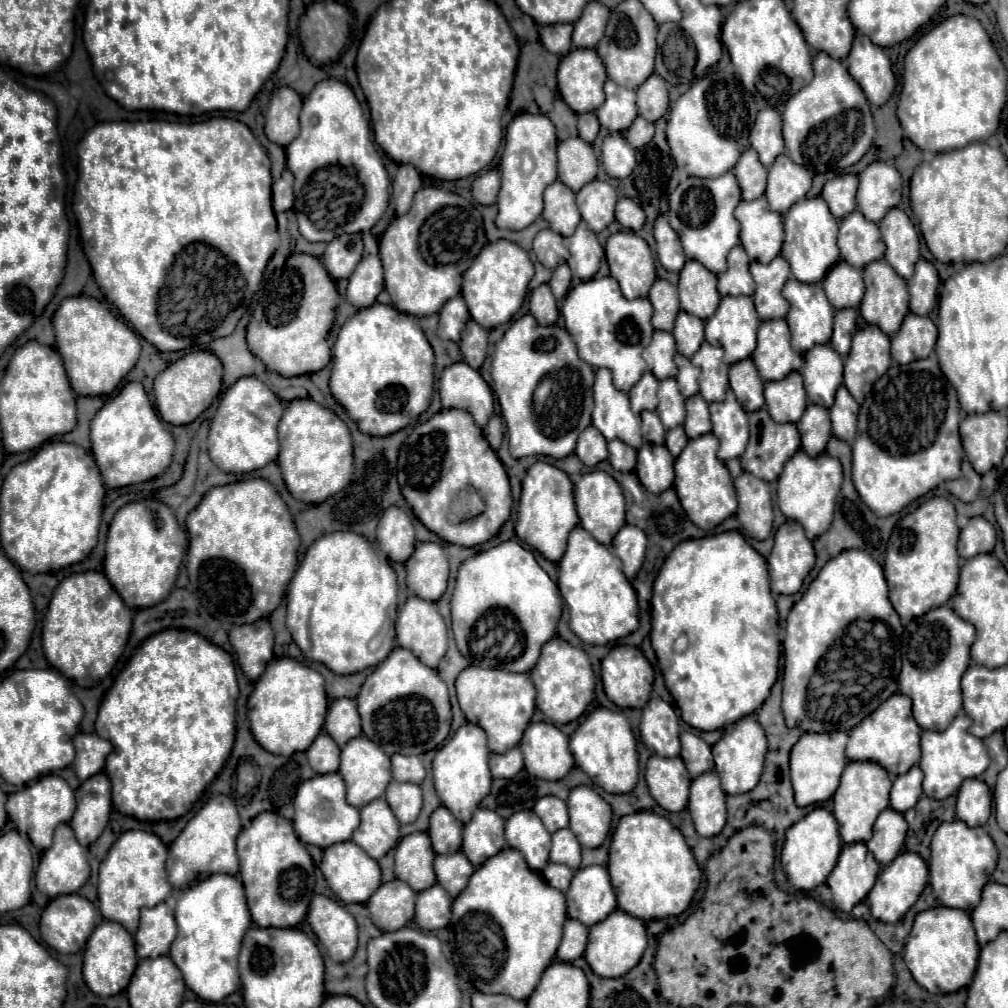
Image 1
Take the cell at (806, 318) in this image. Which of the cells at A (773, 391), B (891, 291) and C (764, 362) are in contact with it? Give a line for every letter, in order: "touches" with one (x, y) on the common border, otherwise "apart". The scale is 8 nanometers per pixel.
A: apart
B: apart
C: touches (790, 339)

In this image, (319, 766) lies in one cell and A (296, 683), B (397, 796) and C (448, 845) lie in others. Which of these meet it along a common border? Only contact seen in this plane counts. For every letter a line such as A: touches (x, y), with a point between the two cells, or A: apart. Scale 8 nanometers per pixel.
A: touches (314, 739)
B: apart
C: apart

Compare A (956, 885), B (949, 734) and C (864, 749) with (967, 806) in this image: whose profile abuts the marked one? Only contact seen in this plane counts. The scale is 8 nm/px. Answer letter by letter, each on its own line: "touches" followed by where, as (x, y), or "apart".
A: touches (967, 824)
B: touches (964, 781)
C: apart

